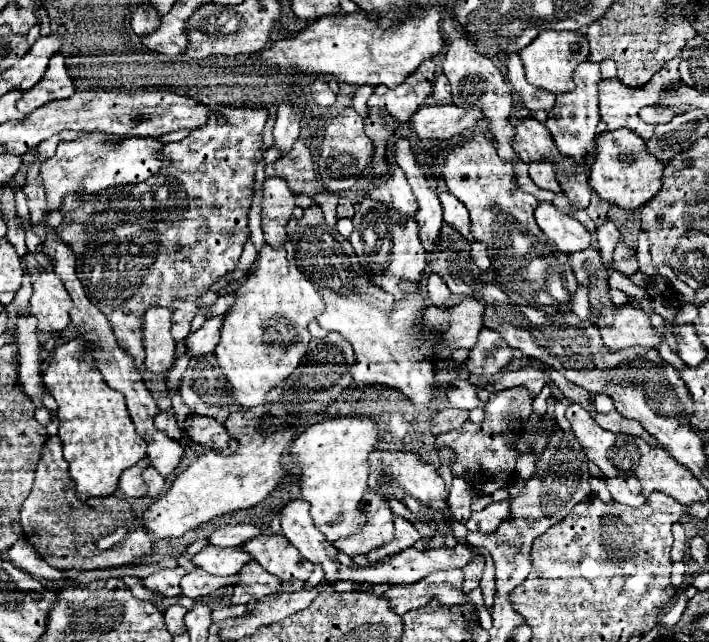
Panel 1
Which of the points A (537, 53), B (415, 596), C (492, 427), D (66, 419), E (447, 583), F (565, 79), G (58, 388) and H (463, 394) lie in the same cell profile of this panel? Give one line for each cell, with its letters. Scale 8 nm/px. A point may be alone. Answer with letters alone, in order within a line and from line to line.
A F
B E
C
D G
H

